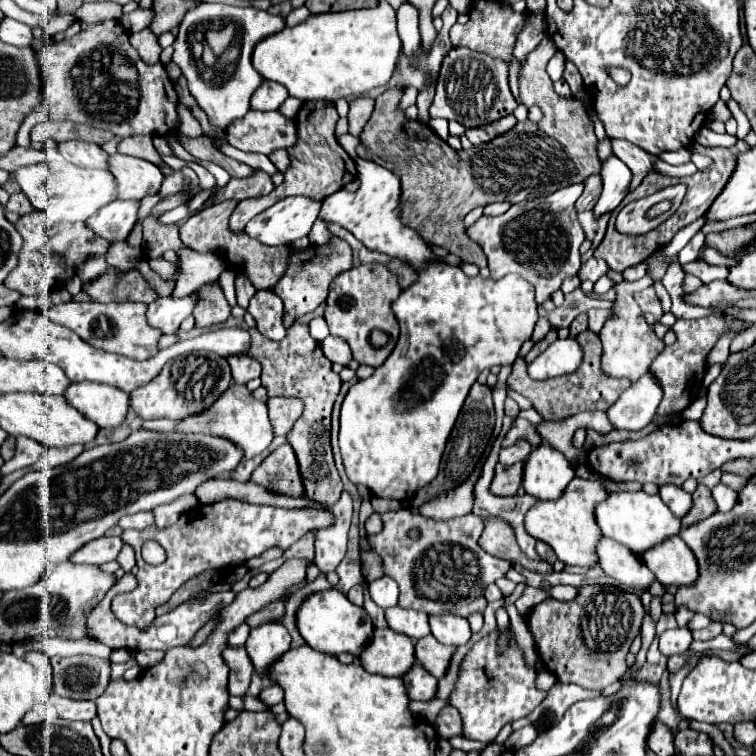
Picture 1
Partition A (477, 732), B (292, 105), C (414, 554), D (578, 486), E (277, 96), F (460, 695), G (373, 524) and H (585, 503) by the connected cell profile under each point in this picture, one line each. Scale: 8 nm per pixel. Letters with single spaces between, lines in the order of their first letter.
A F
B
C
D H
E
G

